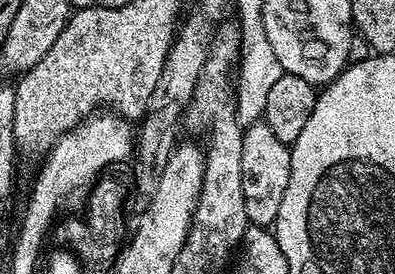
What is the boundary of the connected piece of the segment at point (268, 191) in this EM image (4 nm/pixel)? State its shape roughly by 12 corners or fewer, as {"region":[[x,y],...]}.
{"region":[[263,120],[244,127],[243,208],[272,227],[292,149]]}

